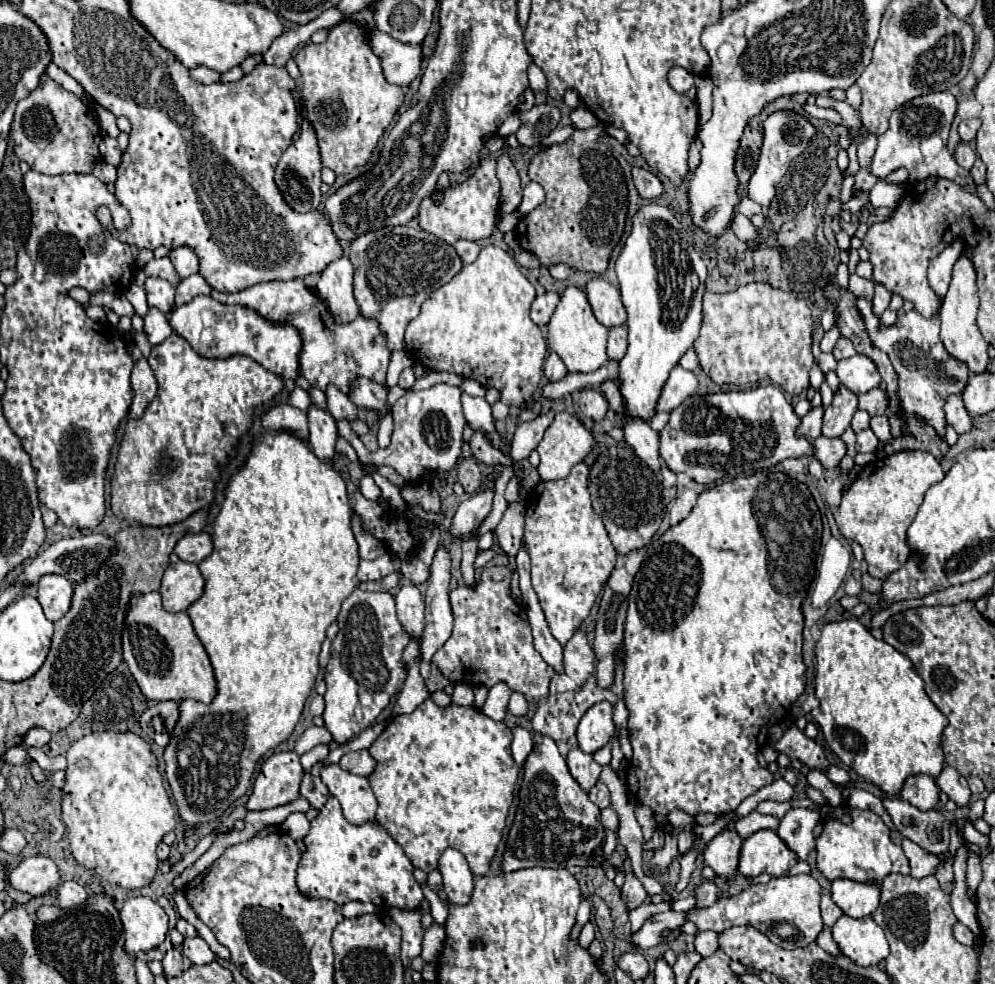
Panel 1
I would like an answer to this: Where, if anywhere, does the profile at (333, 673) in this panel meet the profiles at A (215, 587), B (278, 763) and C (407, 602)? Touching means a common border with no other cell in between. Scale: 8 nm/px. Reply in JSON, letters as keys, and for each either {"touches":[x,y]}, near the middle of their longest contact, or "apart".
{"A":{"touches":[343,601]},"B":"apart","C":{"touches":[398,620]}}

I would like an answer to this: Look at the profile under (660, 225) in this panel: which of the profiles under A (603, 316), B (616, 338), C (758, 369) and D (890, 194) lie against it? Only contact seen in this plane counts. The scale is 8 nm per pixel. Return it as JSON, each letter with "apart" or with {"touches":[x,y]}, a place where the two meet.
{"A":{"touches":[623,303]},"B":{"touches":[627,344]},"C":{"touches":[702,319]},"D":"apart"}

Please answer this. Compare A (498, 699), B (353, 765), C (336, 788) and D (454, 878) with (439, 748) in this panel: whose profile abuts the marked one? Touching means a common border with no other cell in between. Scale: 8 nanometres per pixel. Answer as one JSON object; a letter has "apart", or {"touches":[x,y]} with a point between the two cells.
{"A":{"touches":[489,717]},"B":{"touches":[373,760]},"C":{"touches":[374,795]},"D":{"touches":[461,854]}}

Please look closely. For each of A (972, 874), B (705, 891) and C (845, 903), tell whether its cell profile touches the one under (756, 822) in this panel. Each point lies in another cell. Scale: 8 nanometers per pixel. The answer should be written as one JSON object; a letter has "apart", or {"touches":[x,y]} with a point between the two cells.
{"A":"apart","B":"apart","C":"apart"}

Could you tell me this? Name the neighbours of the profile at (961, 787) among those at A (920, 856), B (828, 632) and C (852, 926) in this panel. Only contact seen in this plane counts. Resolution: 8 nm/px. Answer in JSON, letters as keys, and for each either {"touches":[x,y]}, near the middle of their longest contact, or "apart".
{"A":"apart","B":{"touches":[941,771]},"C":"apart"}

